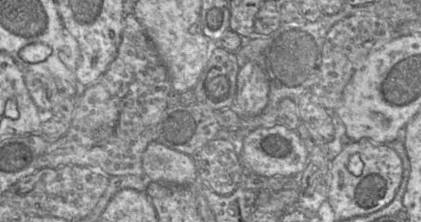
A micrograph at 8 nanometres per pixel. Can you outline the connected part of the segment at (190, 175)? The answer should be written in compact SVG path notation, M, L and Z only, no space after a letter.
M152 141L142 155L145 177L154 182L193 185L197 169L191 156L174 150L158 141Z

